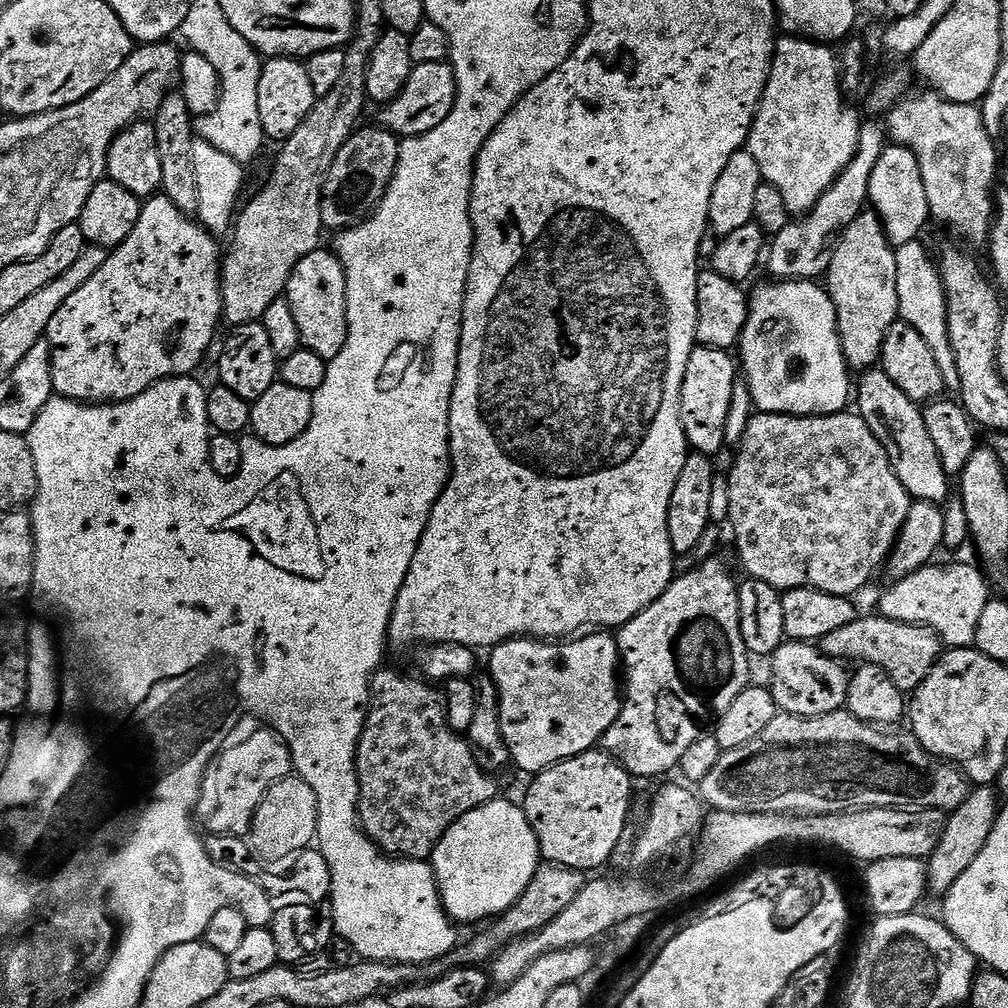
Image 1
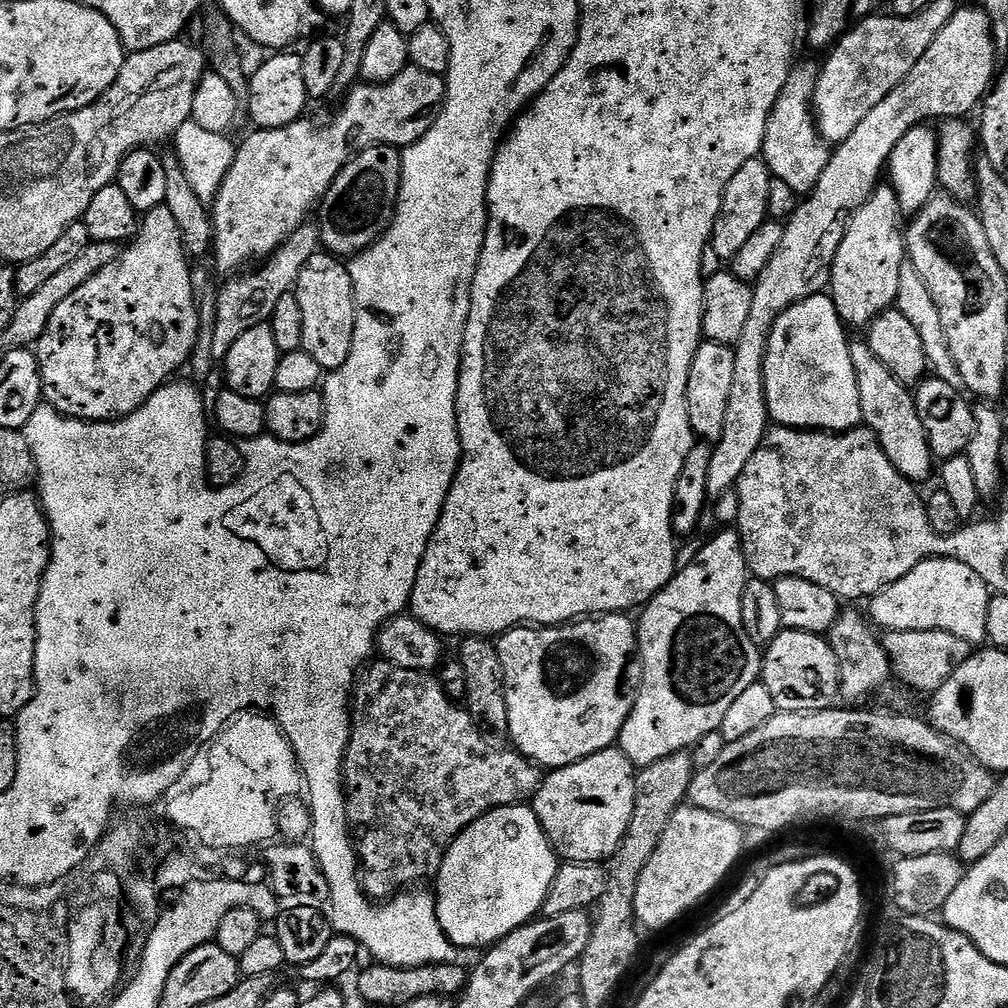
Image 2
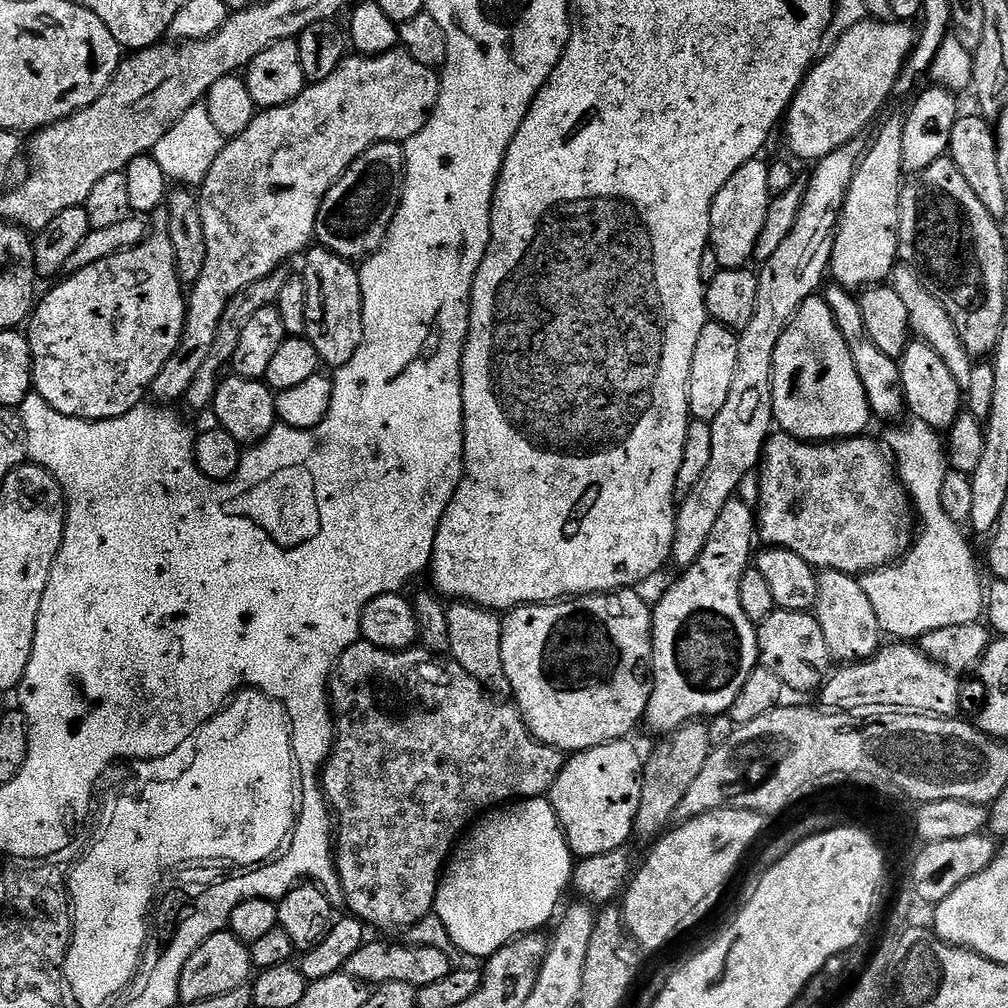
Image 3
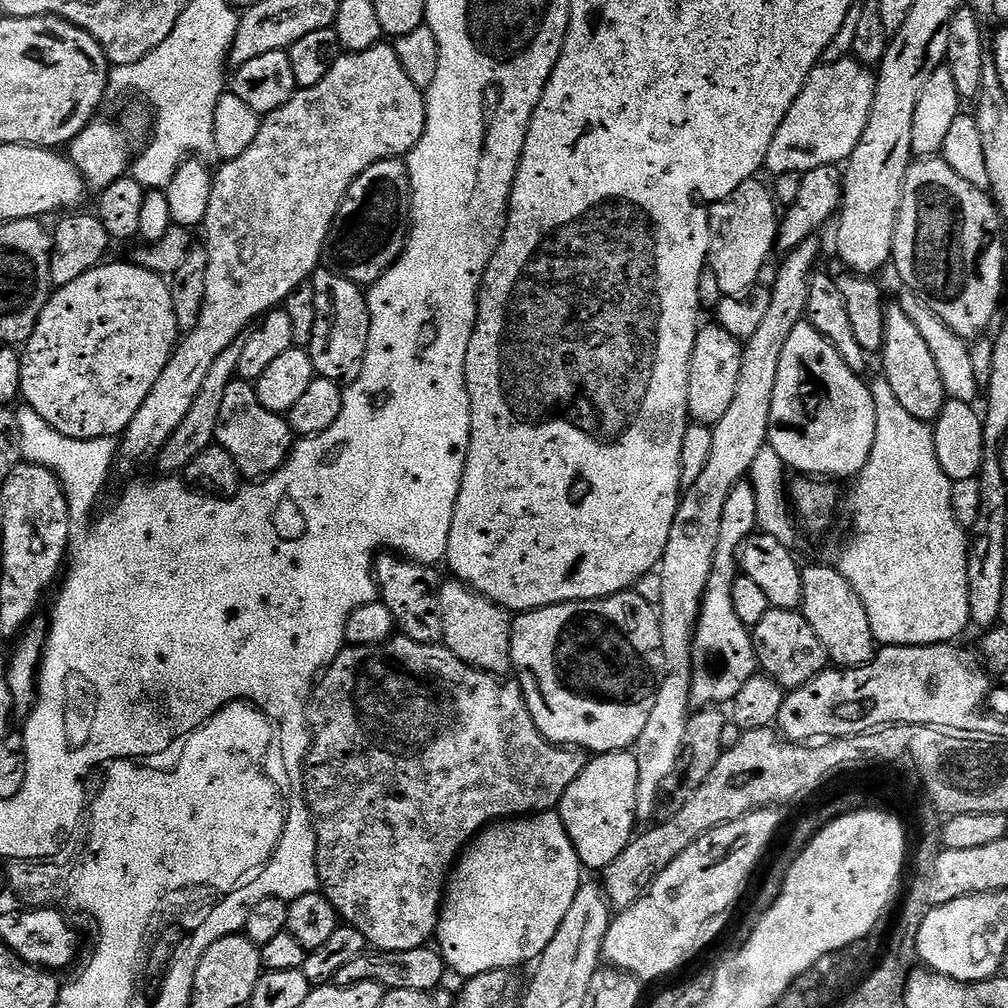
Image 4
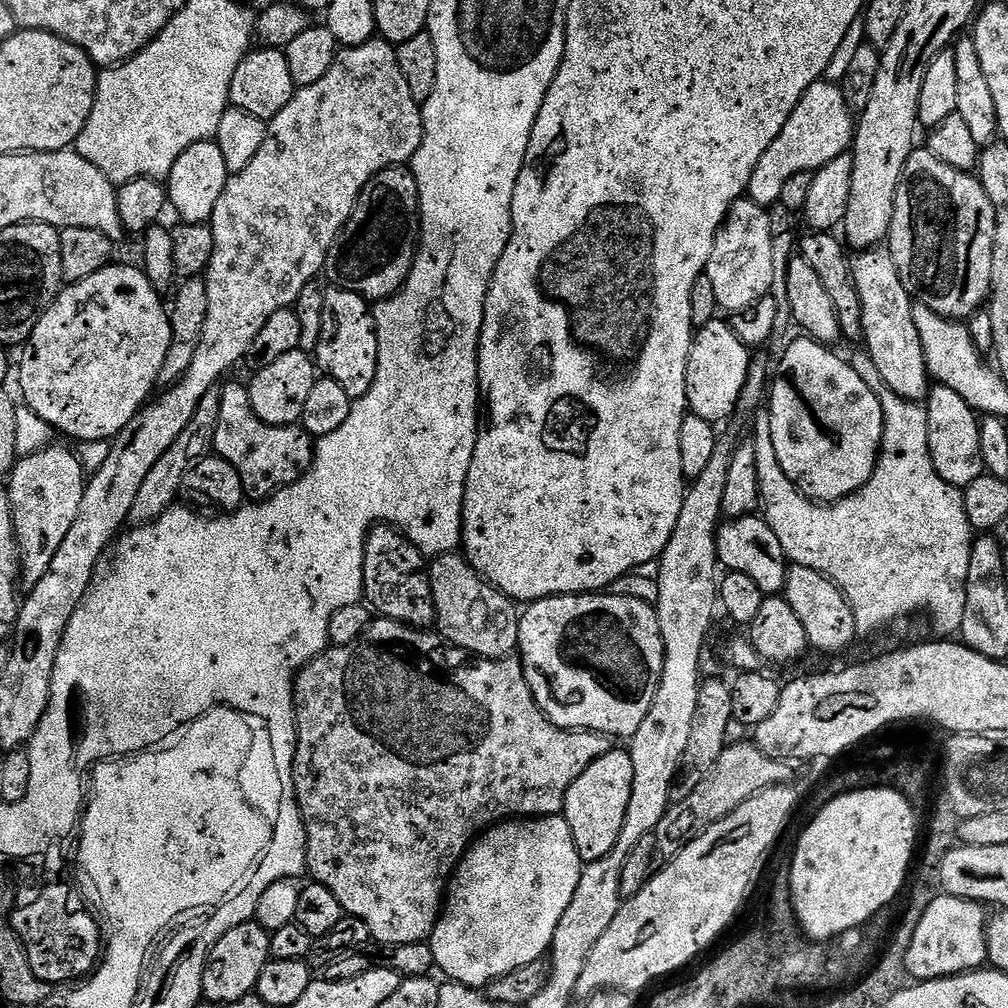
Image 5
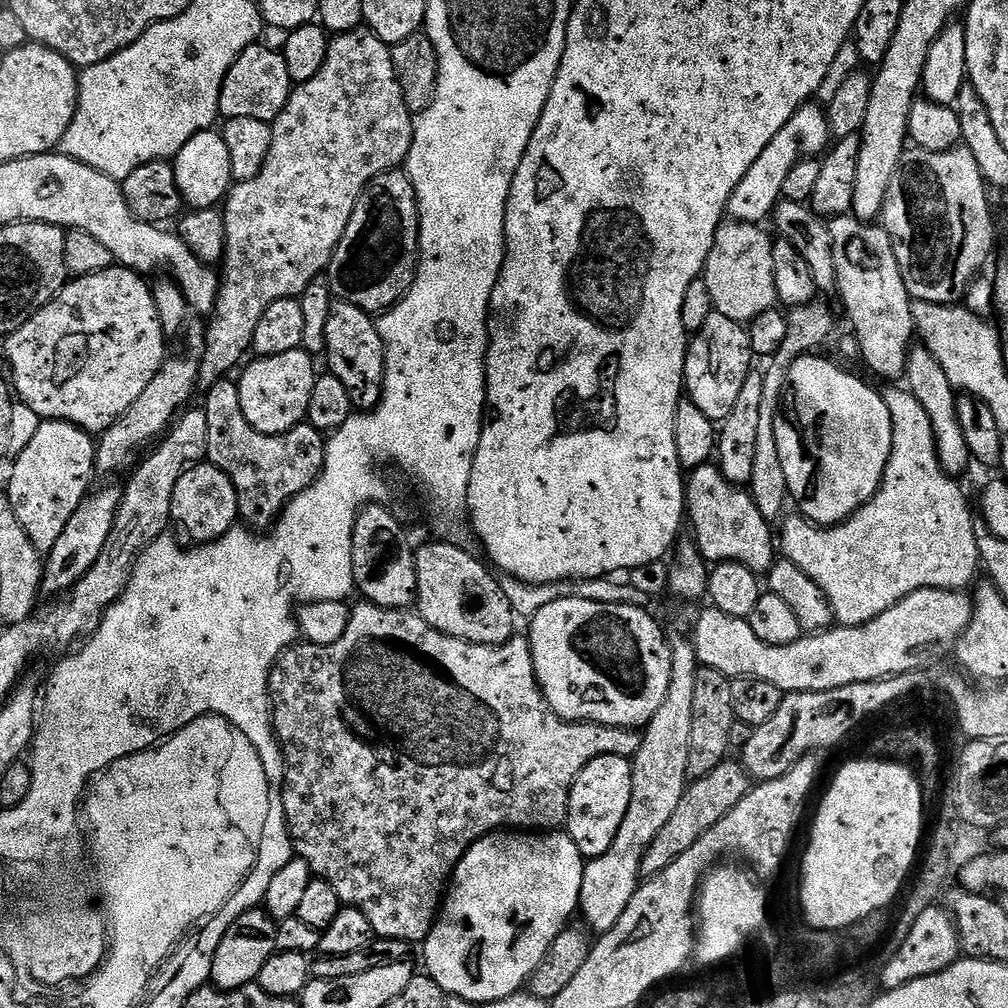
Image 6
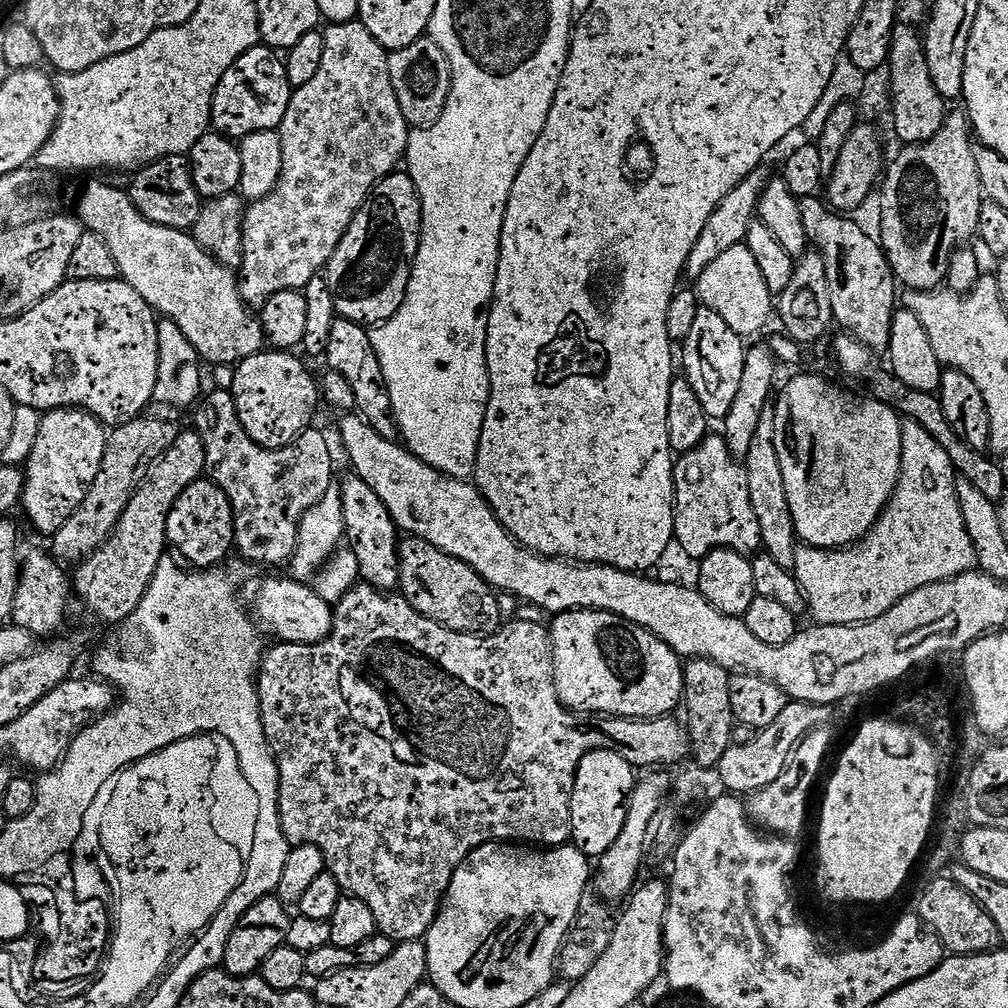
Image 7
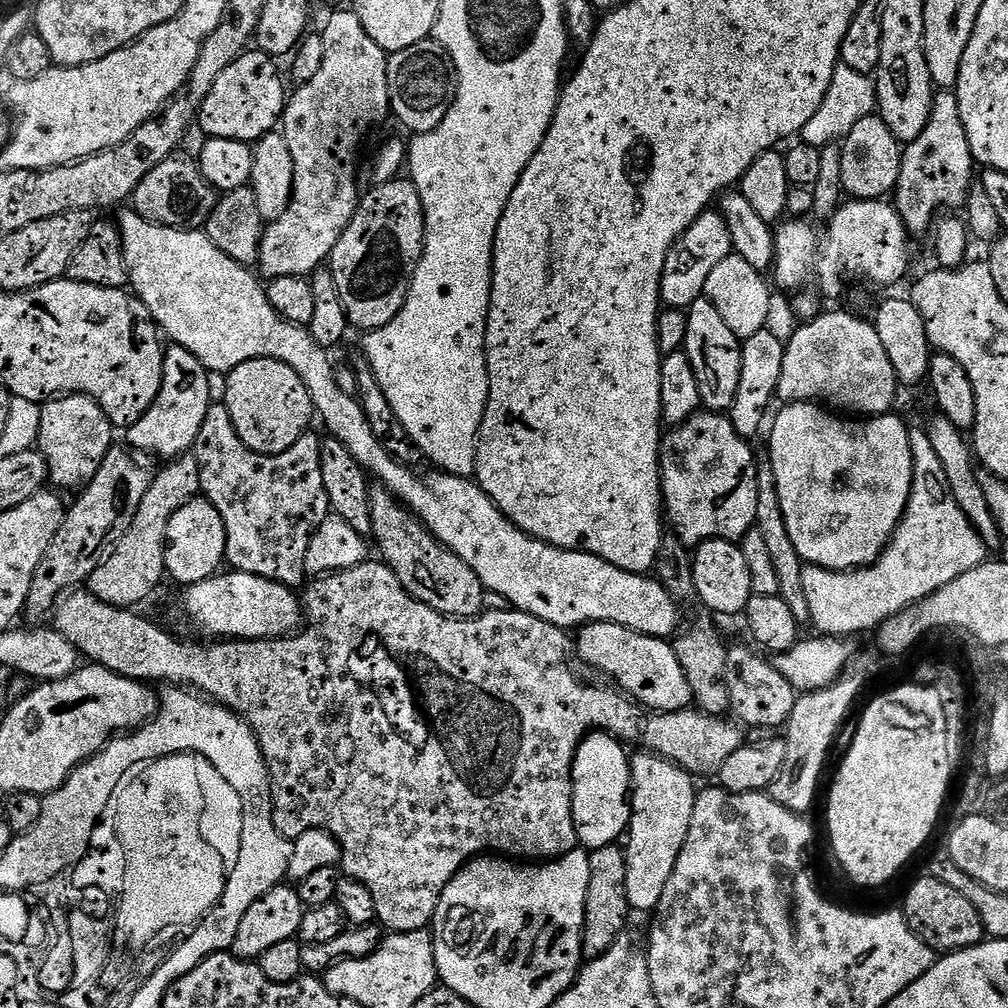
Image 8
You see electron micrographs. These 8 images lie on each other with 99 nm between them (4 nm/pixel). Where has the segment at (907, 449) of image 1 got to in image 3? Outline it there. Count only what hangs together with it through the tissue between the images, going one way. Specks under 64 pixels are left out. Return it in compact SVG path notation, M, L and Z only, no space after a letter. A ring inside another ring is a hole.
M835 282L829 283L823 289L822 298L827 302L833 322L852 355L852 362L862 382L862 390L866 390L868 404L872 407L873 417L896 420L900 415L905 415L904 392L900 388L900 365L893 357L882 354L882 350L878 350L878 346L870 342L864 330L859 299L849 289Z

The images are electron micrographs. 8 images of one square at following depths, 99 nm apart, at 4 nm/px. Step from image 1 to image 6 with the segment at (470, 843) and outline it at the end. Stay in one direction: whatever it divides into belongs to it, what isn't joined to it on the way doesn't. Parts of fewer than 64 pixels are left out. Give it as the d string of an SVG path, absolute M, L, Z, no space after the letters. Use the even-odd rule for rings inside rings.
M497 830L488 836L483 836L478 842L474 842L466 850L466 854L460 859L455 870L452 871L452 879L446 889L446 895L439 905L436 922L428 931L428 937L422 941L424 964L428 967L425 968L427 975L431 976L434 982L438 982L438 986L442 986L442 990L449 997L467 1000L472 1006L476 1006L476 1004L486 1006L490 1002L498 1002L502 998L516 995L532 979L534 970L538 970L542 958L546 958L554 938L558 938L561 930L571 921L568 919L572 915L574 917L577 915L585 863L586 858L580 853L578 846L574 846L574 842L569 836L560 830L548 830L543 834L521 834L516 830Z

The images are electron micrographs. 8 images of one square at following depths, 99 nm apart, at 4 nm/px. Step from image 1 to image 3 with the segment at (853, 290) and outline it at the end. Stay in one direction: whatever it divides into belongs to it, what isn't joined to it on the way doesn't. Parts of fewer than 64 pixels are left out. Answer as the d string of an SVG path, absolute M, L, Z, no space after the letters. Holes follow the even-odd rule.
M903 115L892 116L877 130L872 144L870 140L864 155L860 157L860 164L856 167L856 173L850 182L844 209L840 211L840 225L836 228L830 265L831 279L846 289L868 290L873 286L883 285L897 267L900 254L900 194L902 181L906 176L902 162L904 122Z

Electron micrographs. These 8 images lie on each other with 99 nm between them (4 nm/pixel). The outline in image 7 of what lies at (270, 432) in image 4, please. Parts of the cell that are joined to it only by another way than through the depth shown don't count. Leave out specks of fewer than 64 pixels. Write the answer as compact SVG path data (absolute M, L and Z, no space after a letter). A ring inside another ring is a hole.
M227 387L216 388L213 392L205 391L202 399L195 405L196 431L206 446L207 479L213 480L230 498L234 514L234 534L236 535L235 551L241 552L252 564L269 564L276 568L279 564L287 565L296 553L298 530L302 518L315 504L322 502L326 493L333 491L332 484L332 448L328 440L316 426L307 428L290 446L285 448L263 448L246 434L234 406L234 398Z

